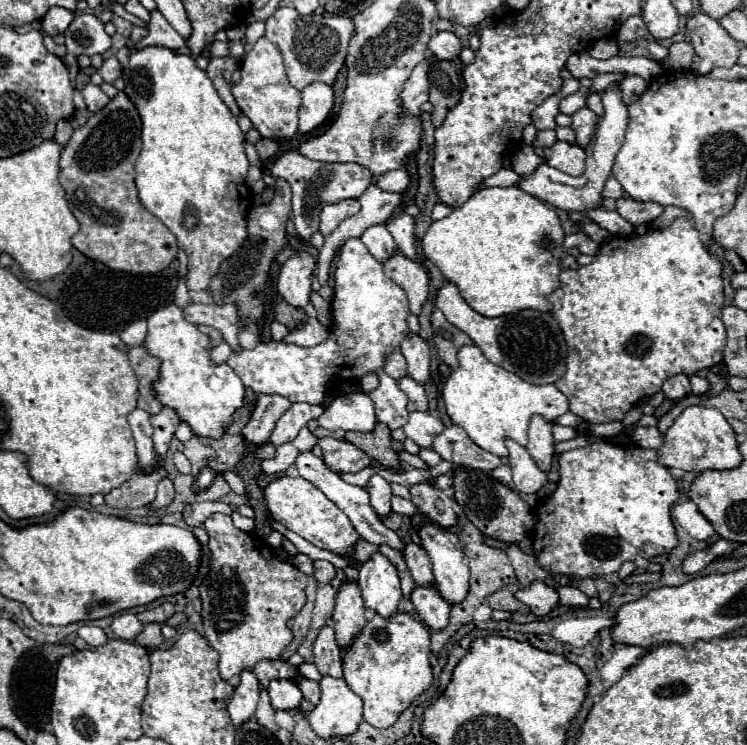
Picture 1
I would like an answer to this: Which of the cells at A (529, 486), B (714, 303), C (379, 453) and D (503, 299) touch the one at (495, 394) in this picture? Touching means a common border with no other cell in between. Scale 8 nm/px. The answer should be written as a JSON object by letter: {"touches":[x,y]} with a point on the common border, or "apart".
{"A":{"touches":[512,440]},"B":{"touches":[564,395]},"C":"apart","D":"apart"}

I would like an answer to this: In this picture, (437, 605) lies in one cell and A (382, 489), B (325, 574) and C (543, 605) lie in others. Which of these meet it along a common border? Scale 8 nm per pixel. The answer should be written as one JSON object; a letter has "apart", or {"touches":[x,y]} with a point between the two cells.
{"A":"apart","B":"apart","C":"apart"}

